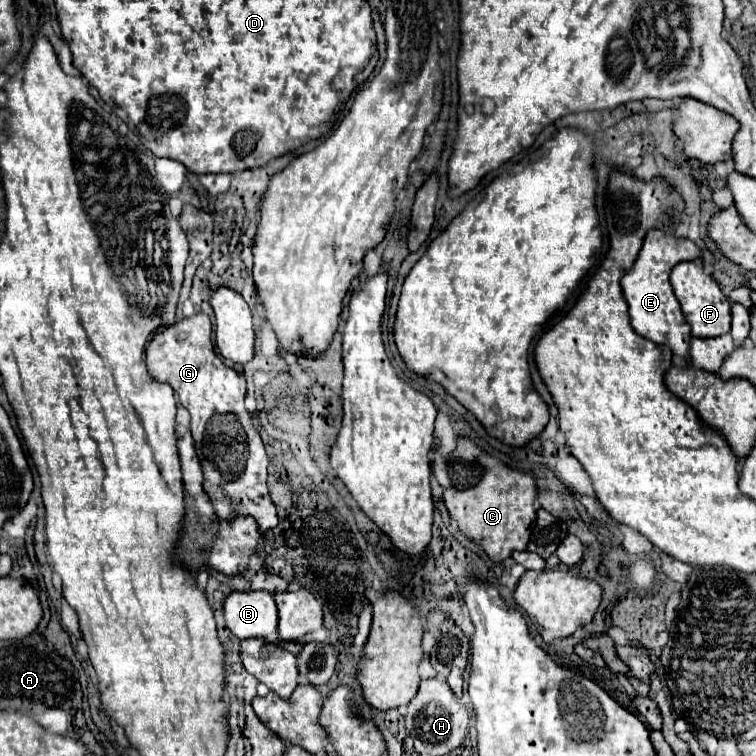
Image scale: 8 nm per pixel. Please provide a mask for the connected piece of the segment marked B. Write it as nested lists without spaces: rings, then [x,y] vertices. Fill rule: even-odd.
[[[267,590],[231,592],[223,602],[227,628],[239,638],[275,638],[277,610],[273,594]]]

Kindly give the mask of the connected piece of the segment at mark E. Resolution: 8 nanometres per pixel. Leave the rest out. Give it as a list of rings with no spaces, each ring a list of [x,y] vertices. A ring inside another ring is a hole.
[[[649,230],[643,242],[643,248],[637,254],[635,264],[629,268],[629,272],[621,278],[623,292],[627,292],[627,304],[629,304],[629,318],[633,330],[655,342],[669,346],[673,354],[681,358],[689,358],[689,340],[691,340],[691,330],[689,324],[681,312],[681,306],[673,294],[670,283],[671,268],[679,264],[681,260],[695,260],[701,256],[701,250],[697,244],[693,244],[687,238],[675,238],[667,236],[661,230]],[[627,284],[627,290],[625,290]]]

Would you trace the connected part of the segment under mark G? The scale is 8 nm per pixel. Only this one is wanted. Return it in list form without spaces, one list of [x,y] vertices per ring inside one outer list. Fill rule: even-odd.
[[[195,314],[189,320],[177,322],[169,328],[165,328],[159,336],[151,340],[147,346],[147,370],[151,378],[157,382],[165,382],[173,388],[177,396],[177,404],[183,406],[191,414],[191,436],[195,442],[195,450],[203,468],[203,488],[213,502],[213,508],[219,518],[233,520],[237,514],[251,516],[257,522],[259,532],[265,532],[269,528],[277,526],[277,512],[271,502],[269,490],[267,490],[267,452],[261,442],[259,432],[253,426],[251,414],[245,410],[245,378],[239,376],[233,368],[225,366],[219,356],[213,350],[211,342],[211,320],[207,314]]]

